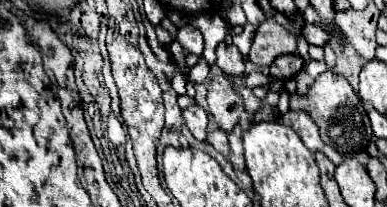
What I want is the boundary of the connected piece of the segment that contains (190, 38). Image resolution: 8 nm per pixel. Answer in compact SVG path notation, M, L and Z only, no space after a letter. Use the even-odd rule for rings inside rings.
M184 24L182 28L178 28L178 42L180 42L180 46L182 46L188 54L202 56L204 40L202 40L202 34L200 34L200 30L198 30L196 26Z

